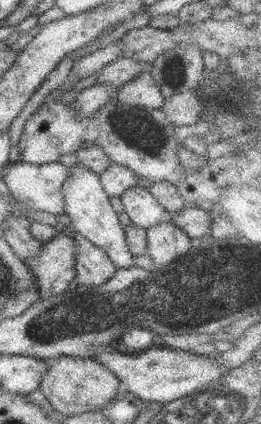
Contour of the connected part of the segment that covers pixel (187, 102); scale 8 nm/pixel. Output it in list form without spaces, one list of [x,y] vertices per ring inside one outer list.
[[[193,89],[167,97],[161,109],[174,126],[193,126],[202,120],[202,100]]]

